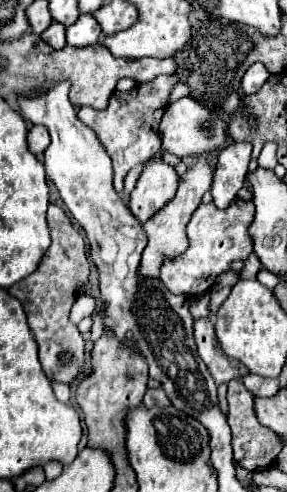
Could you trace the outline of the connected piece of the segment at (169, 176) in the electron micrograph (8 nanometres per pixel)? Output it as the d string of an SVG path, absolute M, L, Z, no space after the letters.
M150 160L130 196L130 212L140 224L150 220L178 190L178 174L164 160Z

